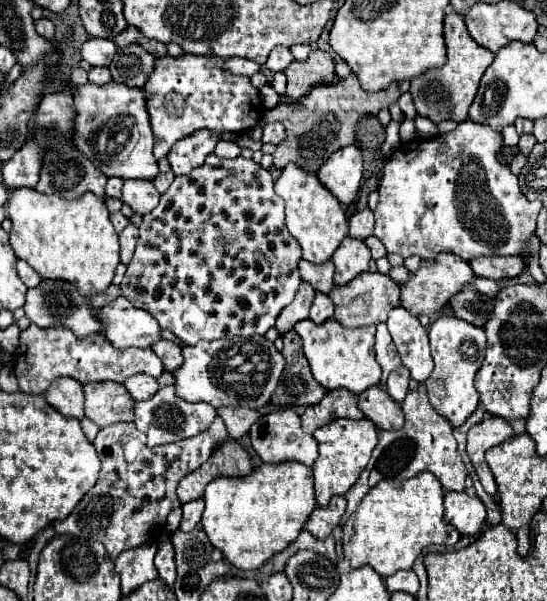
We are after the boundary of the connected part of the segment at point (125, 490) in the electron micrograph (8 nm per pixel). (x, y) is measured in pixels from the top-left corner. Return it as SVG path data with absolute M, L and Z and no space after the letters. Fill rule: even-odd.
M216 419L208 431L196 437L152 449L144 445L144 435L136 431L132 423L116 423L100 429L94 439L100 459L100 477L86 497L76 505L76 509L64 521L54 523L56 533L70 533L100 541L112 561L116 561L122 551L152 541L154 535L166 527L168 513L180 507L176 497L180 479L206 463L212 455L212 449L222 439L224 423L220 419Z

